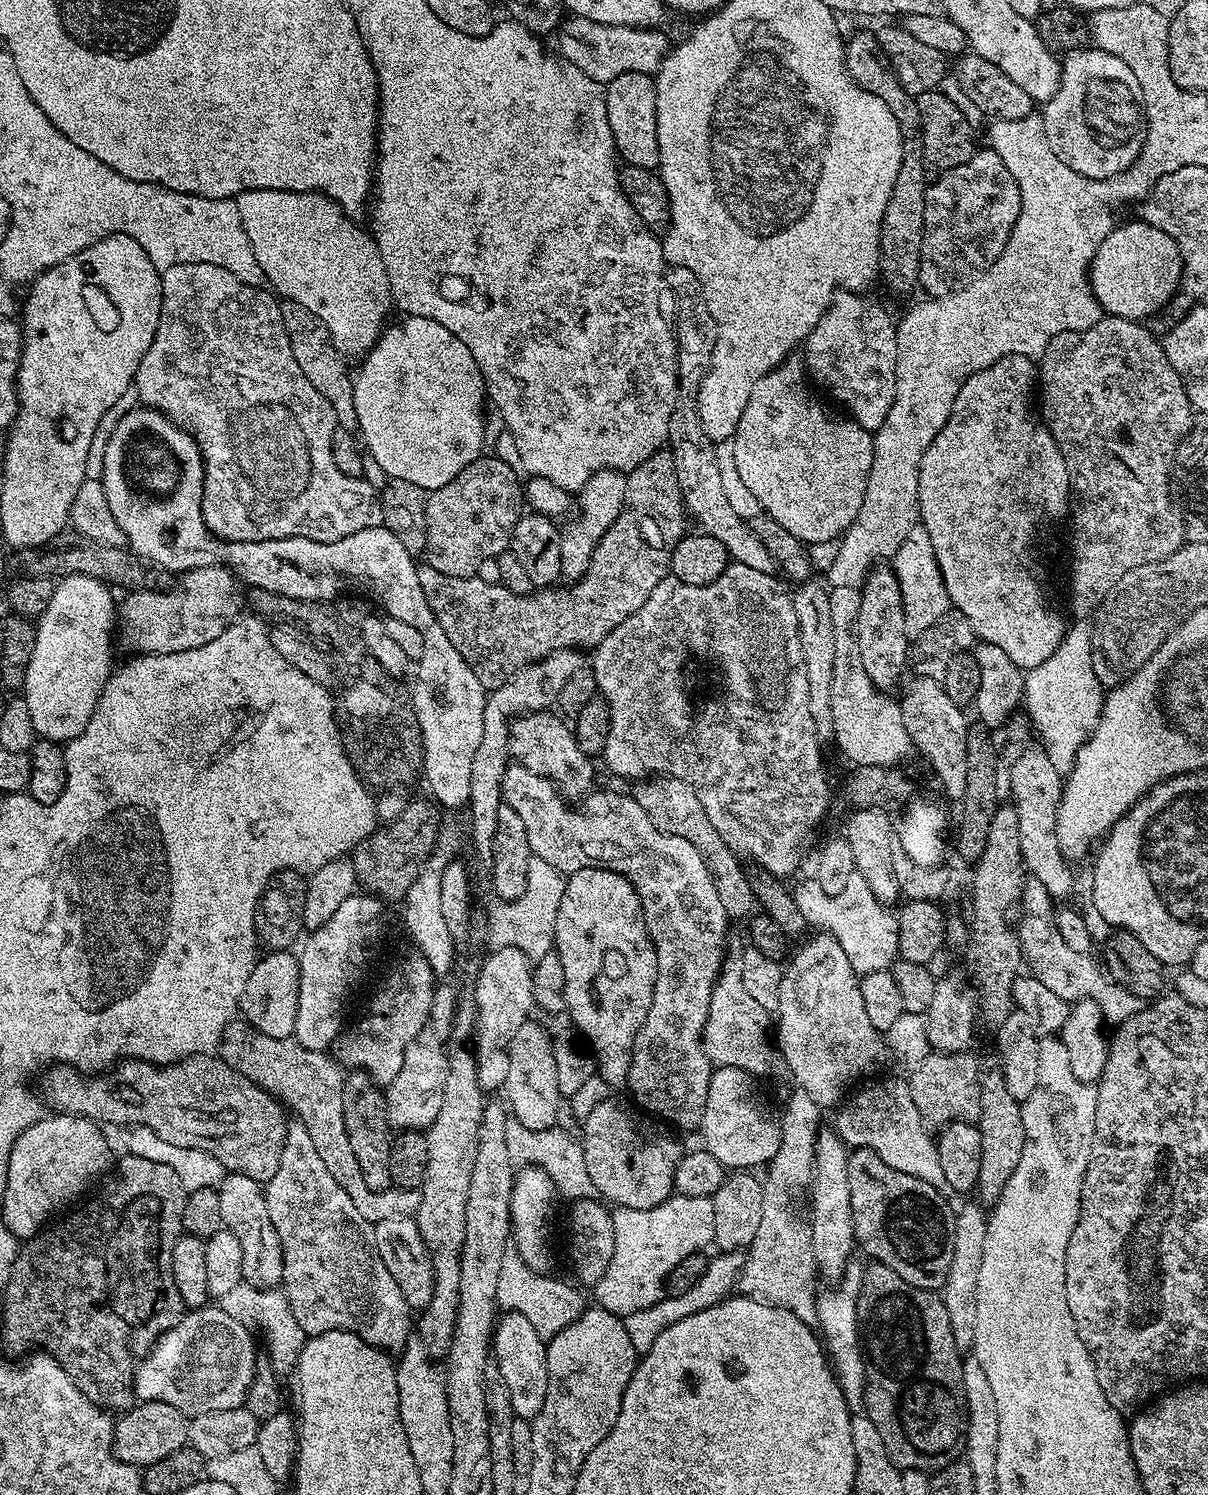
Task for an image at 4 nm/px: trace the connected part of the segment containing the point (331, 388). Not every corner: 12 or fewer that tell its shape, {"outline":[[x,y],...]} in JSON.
{"outline":[[280,300],[290,350],[310,386],[352,426],[353,373],[322,318]]}

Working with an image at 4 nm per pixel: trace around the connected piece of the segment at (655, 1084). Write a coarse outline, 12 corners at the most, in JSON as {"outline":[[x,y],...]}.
{"outline":[[515,762],[533,856],[634,886],[658,958],[626,1088],[696,1130],[730,919],[686,838],[631,795],[584,809]]}

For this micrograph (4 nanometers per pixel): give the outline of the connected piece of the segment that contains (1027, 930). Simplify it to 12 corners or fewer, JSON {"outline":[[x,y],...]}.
{"outline":[[1020,893],[1023,963],[1058,998],[1092,1000],[1118,1026],[1146,1006],[1058,934],[1054,898]]}

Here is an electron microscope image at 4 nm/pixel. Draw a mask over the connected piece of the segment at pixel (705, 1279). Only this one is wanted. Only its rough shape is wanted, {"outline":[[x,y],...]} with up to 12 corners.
{"outline":[[720,1252],[686,1290],[623,1317],[636,1353],[662,1330],[725,1299],[744,1265]]}

